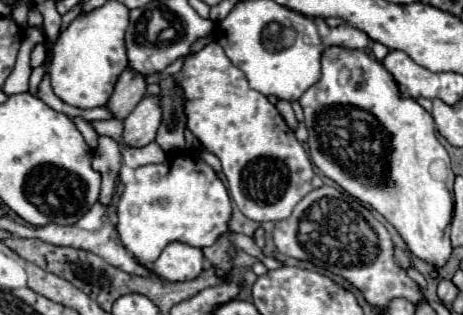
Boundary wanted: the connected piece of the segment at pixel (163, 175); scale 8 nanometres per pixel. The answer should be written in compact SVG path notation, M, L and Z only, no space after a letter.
M179 151L167 155L165 163L135 169L135 179L125 185L119 199L117 217L125 249L139 263L153 263L173 241L199 249L213 245L229 229L231 199L217 173L199 155Z

